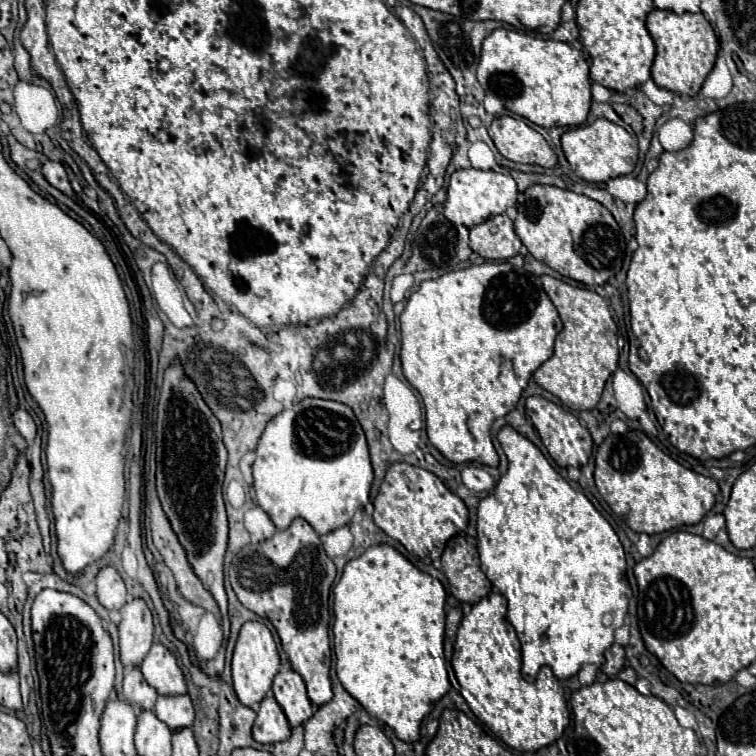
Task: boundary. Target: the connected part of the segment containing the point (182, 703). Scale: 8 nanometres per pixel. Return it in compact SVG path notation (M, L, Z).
M177 694L177 696L159 696L155 704L155 714L171 730L179 730L183 726L193 724L195 710L189 694Z

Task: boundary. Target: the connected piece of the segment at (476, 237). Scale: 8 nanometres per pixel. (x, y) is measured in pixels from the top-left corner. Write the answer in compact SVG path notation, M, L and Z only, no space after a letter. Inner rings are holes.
M507 214L493 216L469 230L469 248L487 260L509 260L519 254L521 240Z

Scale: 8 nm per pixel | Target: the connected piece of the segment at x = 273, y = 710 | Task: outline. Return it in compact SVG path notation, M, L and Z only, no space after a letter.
M267 696L261 702L261 708L253 724L253 738L261 744L269 744L287 740L289 736L291 736L291 726L285 712L281 710L281 706L273 696Z

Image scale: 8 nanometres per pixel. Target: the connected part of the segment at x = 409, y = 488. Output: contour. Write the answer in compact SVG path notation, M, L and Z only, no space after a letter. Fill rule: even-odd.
M397 462L389 468L373 506L373 520L387 536L399 540L409 554L417 556L425 564L432 562L437 569L441 568L441 560L437 558L441 558L449 538L467 528L467 506L463 500L433 472L407 462Z

